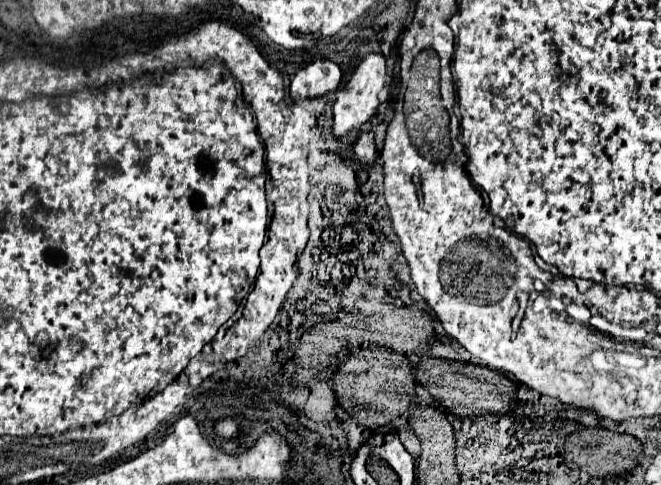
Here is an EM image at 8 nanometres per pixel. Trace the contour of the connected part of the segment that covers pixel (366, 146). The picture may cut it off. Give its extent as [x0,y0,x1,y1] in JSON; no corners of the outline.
[353,132,375,166]

